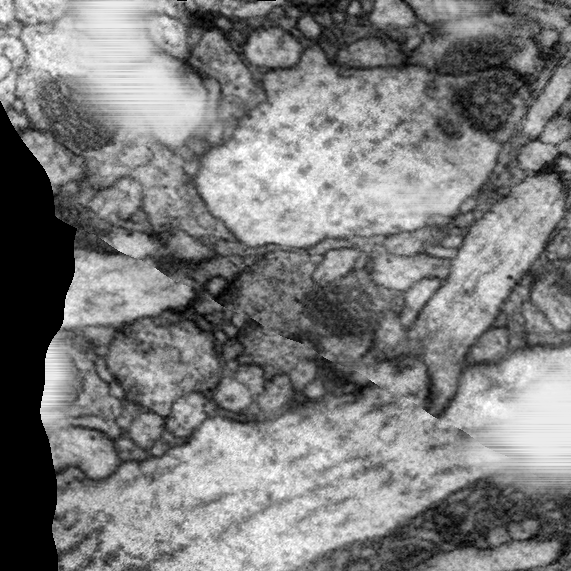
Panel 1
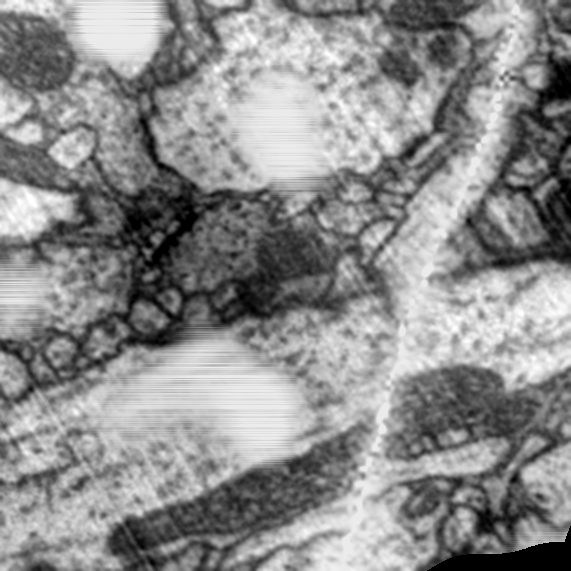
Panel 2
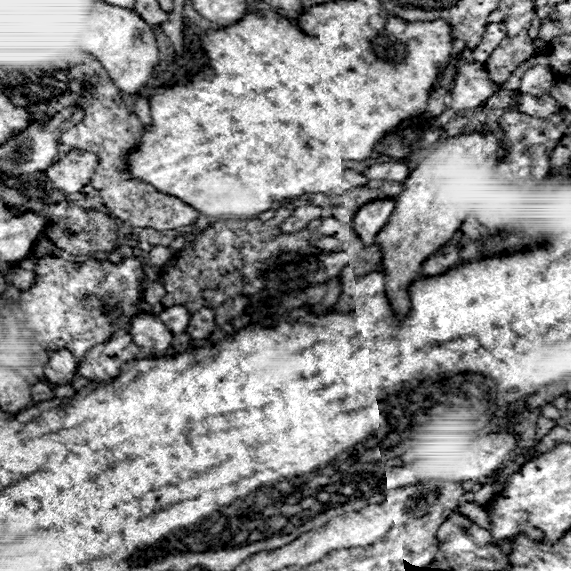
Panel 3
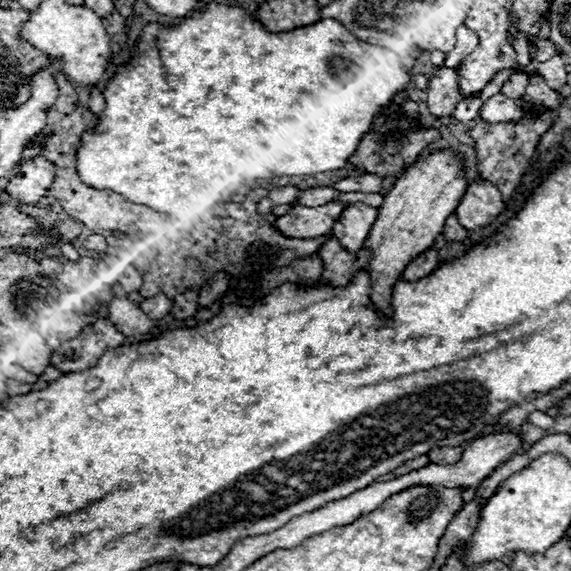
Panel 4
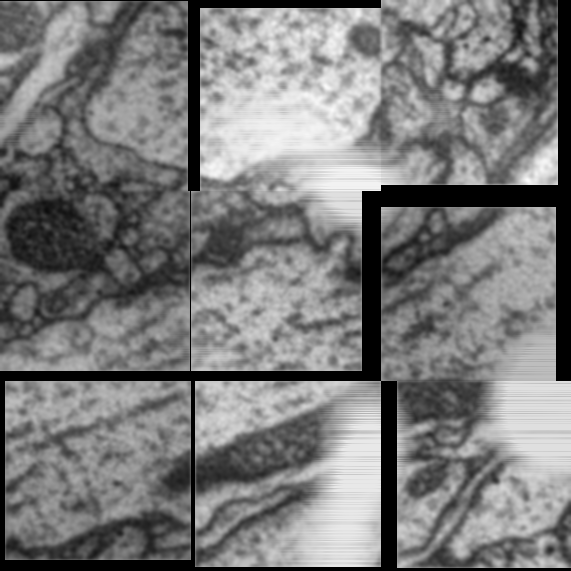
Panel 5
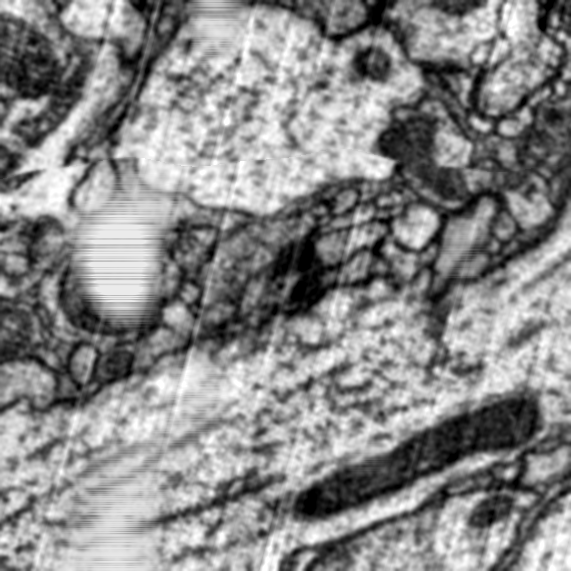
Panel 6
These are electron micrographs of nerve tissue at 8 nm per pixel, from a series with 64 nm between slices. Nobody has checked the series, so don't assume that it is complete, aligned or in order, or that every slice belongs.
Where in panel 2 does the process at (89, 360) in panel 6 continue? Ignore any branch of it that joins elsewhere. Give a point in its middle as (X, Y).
(60, 354)

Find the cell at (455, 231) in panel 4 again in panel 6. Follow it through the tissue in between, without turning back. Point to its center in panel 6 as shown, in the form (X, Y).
(505, 227)

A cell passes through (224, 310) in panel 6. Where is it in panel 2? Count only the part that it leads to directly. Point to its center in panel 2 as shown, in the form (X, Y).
(171, 300)

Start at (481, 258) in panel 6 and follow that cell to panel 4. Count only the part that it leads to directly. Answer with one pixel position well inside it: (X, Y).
(426, 264)

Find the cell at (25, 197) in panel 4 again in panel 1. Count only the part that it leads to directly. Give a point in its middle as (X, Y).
(116, 204)

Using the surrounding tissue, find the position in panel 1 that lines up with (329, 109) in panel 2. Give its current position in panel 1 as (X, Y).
(374, 164)

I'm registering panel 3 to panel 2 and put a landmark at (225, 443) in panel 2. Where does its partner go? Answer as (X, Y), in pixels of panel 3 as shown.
(229, 462)

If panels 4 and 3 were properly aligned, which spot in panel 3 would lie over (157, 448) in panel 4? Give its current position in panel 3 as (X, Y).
(173, 459)

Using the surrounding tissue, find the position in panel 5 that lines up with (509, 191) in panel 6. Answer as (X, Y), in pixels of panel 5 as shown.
(442, 155)

